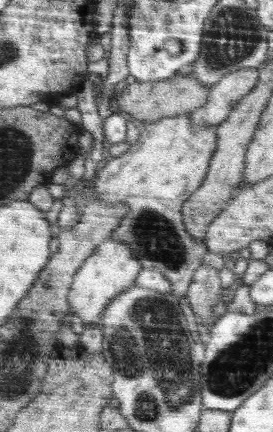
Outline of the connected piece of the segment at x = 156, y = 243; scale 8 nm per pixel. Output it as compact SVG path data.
M189 113L175 117L165 117L155 122L139 122L137 141L117 158L107 159L100 177L91 180L91 198L101 197L107 203L125 203L129 207L127 216L121 219L119 226L113 230L111 239L119 239L129 245L134 256L141 262L143 269L161 272L169 278L174 286L171 296L180 300L186 297L193 277L205 260L206 253L211 249L208 244L199 245L197 240L186 231L186 223L182 220L182 206L206 178L210 170L210 160L218 148L218 133L215 127L195 127Z

